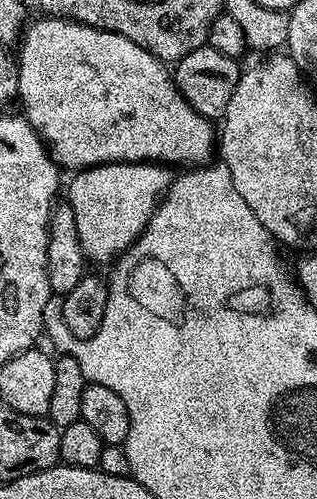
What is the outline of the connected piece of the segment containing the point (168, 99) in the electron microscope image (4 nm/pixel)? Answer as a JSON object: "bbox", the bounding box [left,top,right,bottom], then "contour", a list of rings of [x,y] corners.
{"bbox":[16,16,215,170],"contour":[[[51,16],[32,20],[25,25],[20,37],[22,53],[16,56],[18,100],[26,120],[49,148],[59,169],[81,170],[94,168],[97,164],[147,162],[202,166],[213,157],[210,156],[213,152],[215,155],[215,125],[188,106],[174,85],[171,69],[163,61],[115,32]]]}

